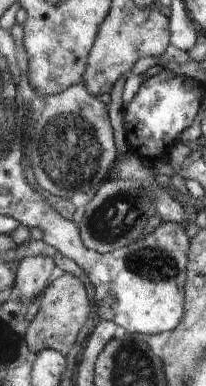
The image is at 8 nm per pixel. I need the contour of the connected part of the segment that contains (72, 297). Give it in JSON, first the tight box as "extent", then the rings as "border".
{"extent":[25,272,91,357],"border":[[[64,272],[54,281],[50,282],[41,294],[40,310],[34,320],[27,326],[25,333],[26,343],[30,353],[37,354],[50,348],[60,352],[64,357],[76,343],[76,336],[88,320],[91,304],[86,296],[86,288],[80,278]]]}

